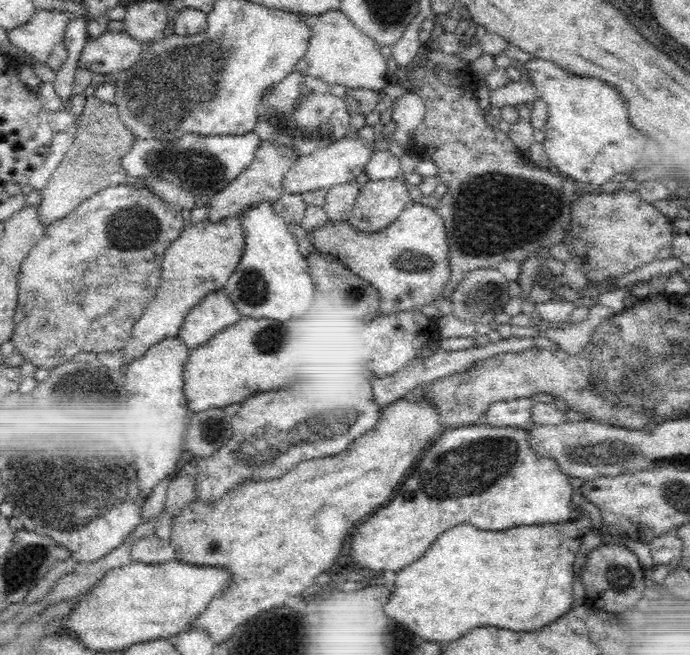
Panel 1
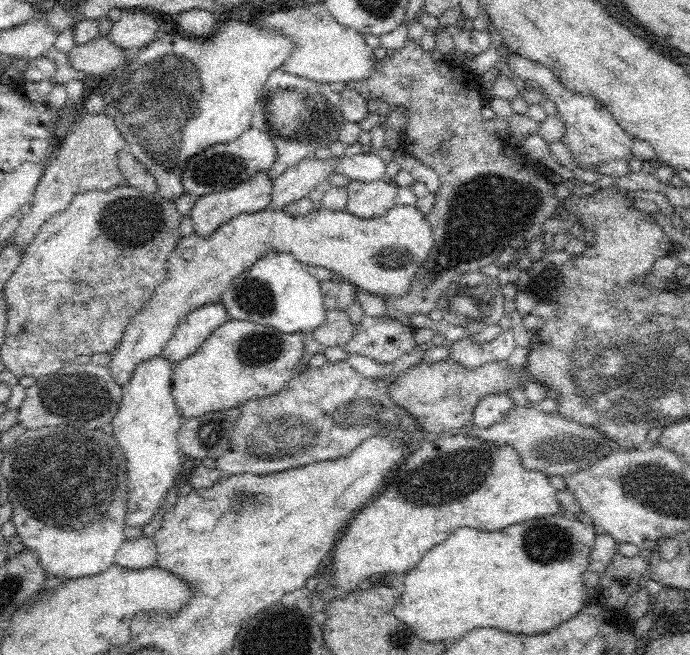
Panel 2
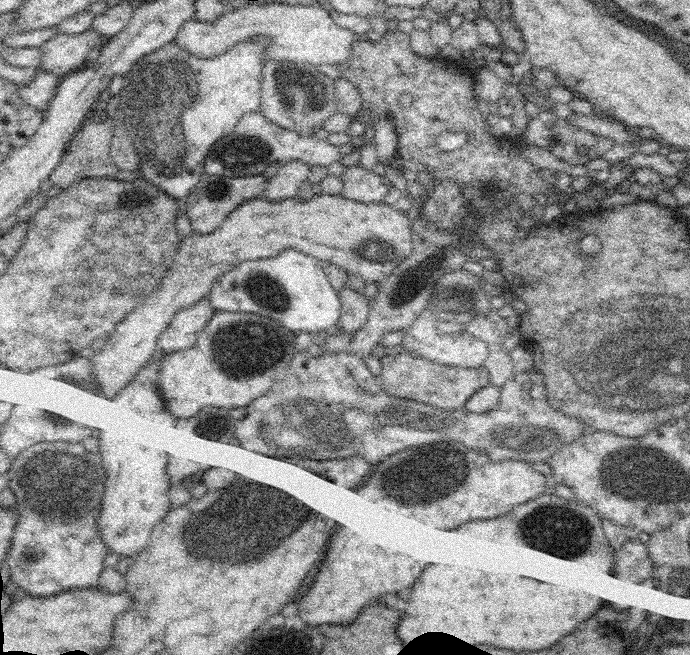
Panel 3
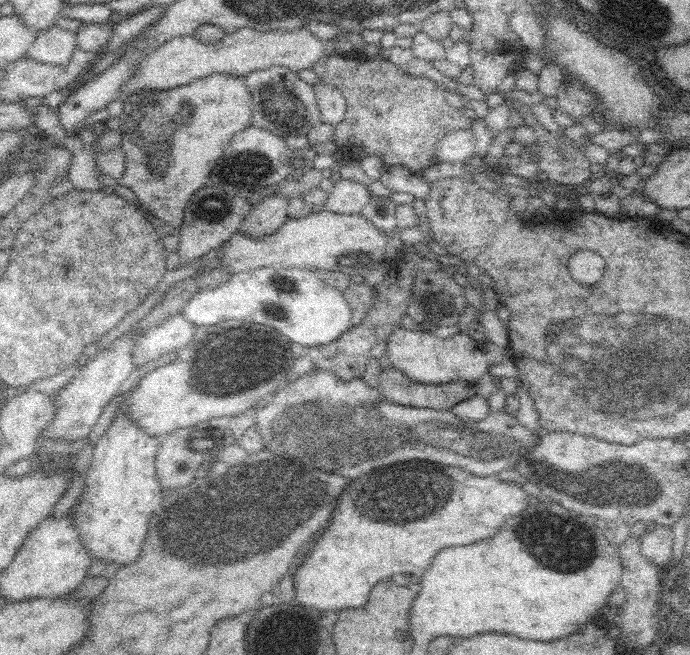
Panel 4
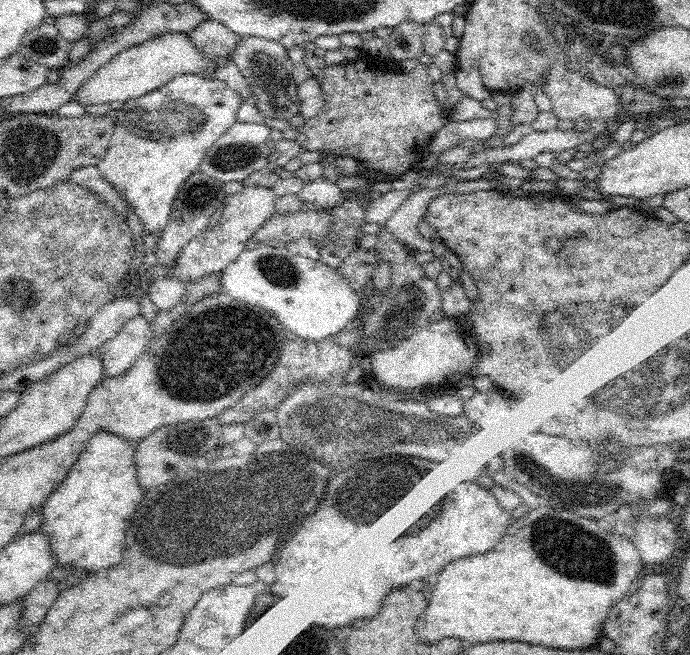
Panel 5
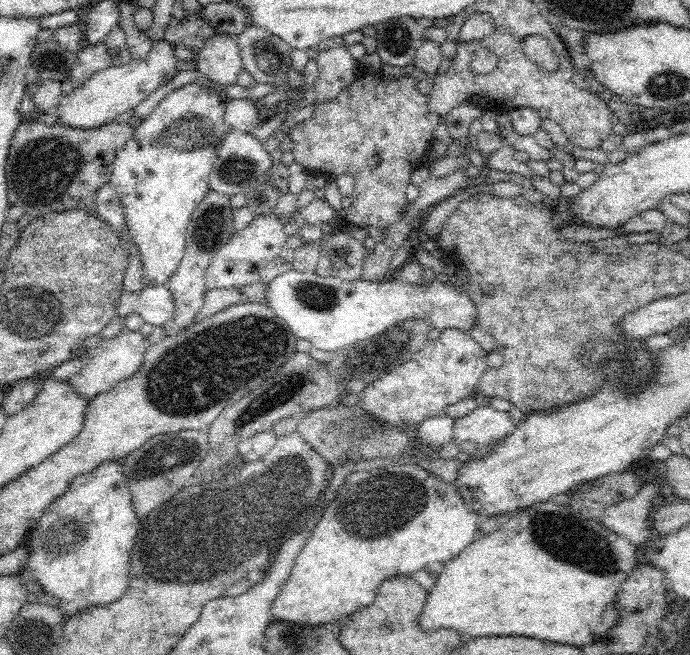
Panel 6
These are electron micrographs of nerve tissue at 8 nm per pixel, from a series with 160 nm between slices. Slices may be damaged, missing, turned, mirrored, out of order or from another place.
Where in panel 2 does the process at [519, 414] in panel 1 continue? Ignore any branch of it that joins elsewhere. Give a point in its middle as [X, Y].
[492, 409]

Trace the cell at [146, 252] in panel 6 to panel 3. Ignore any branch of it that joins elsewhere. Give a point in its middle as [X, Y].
[176, 105]

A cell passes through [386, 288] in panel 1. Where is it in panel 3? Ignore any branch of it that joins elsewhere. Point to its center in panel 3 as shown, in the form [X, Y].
[369, 240]

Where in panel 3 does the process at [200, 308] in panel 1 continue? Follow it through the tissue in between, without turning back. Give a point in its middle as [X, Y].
[182, 332]

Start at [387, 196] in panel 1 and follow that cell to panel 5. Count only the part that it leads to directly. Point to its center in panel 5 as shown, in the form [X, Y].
[326, 194]

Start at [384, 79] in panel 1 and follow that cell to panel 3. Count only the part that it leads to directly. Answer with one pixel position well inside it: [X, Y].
[307, 34]

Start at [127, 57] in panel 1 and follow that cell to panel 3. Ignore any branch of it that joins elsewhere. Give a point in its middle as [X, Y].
[62, 55]

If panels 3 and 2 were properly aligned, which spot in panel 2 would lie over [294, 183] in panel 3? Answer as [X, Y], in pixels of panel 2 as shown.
[289, 197]

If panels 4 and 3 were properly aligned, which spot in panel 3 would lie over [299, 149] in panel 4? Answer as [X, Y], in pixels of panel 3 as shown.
[303, 136]

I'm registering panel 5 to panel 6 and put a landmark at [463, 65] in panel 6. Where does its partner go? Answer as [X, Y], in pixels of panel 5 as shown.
[461, 63]

